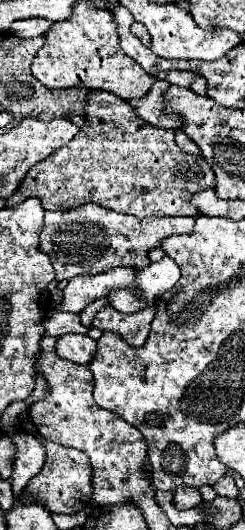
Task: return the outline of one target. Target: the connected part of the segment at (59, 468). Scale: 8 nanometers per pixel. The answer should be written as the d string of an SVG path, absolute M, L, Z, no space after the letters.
M43 440L47 444L47 460L43 470L29 482L27 486L27 494L21 496L23 502L41 502L49 512L55 514L75 514L85 510L91 504L91 462L87 460L87 454L73 450L73 448L65 448L65 446L55 446L47 440Z

